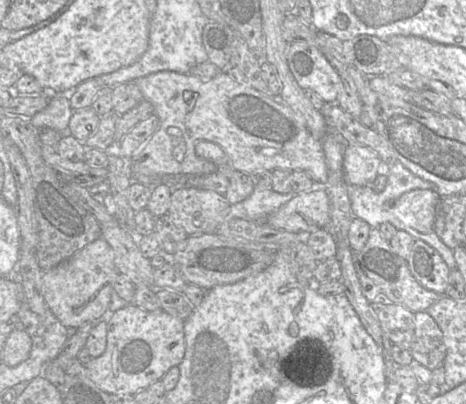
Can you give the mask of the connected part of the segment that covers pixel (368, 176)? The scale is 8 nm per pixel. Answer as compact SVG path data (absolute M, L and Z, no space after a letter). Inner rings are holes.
M346 144L343 153L344 180L349 186L369 185L379 173L386 175L382 161L372 149Z

